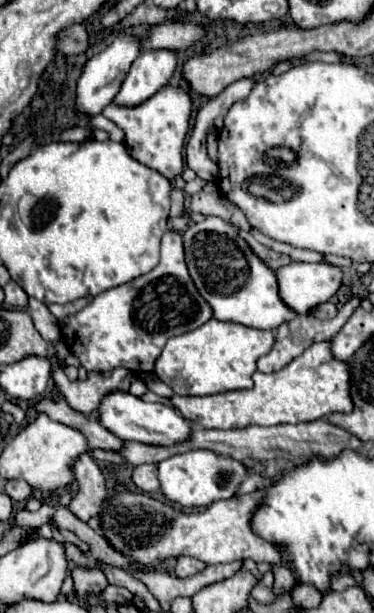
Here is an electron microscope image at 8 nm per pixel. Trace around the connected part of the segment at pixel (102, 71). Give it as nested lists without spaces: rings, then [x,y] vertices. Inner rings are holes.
[[[118,35],[118,37],[114,39],[114,43],[112,43],[106,51],[94,55],[94,57],[86,63],[86,67],[84,67],[84,71],[82,71],[80,79],[78,79],[76,111],[78,111],[78,113],[84,113],[86,117],[94,117],[94,115],[102,113],[102,109],[104,109],[106,105],[110,105],[110,103],[114,101],[114,97],[118,95],[120,85],[122,85],[124,77],[128,75],[128,69],[130,69],[132,61],[134,61],[140,53],[142,53],[142,49],[140,49],[140,37],[134,37],[134,35]]]

